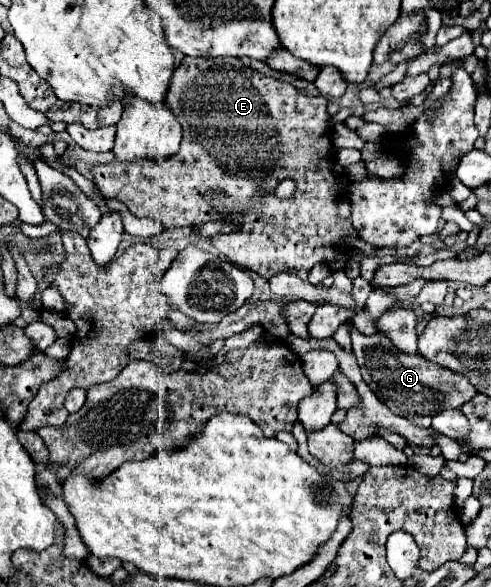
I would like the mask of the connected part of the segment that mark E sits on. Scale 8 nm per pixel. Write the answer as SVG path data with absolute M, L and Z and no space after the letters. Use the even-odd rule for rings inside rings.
M184 57L180 67L174 71L172 77L172 85L170 85L170 93L166 97L166 103L170 107L170 111L176 115L178 123L182 125L182 145L178 155L174 155L172 159L160 161L160 163L148 163L148 161L140 161L140 163L116 163L116 159L108 165L98 165L94 167L94 177L96 177L96 189L102 193L104 199L116 199L120 203L124 203L128 207L128 211L134 217L150 217L154 221L158 221L164 229L176 229L176 227L192 227L192 225L202 225L208 221L228 221L232 225L238 225L236 231L228 233L228 235L214 235L212 243L218 247L218 251L222 251L222 255L232 261L234 265L254 271L260 277L264 277L266 281L270 277L274 277L276 273L292 273L300 279L308 279L310 269L316 263L328 263L334 261L340 253L346 255L348 247L346 247L346 239L358 239L358 233L352 227L352 219L346 217L342 219L338 215L338 195L344 197L346 191L338 185L338 175L334 173L334 165L336 165L336 151L334 151L334 143L332 143L332 127L328 125L328 99L326 97L308 97L302 95L294 85L286 83L286 81L278 81L272 77L266 77L250 67L246 67L242 61L238 59L192 59L192 57ZM282 179L292 179L296 183L294 195L286 201L280 201L278 197L274 197L274 189Z

